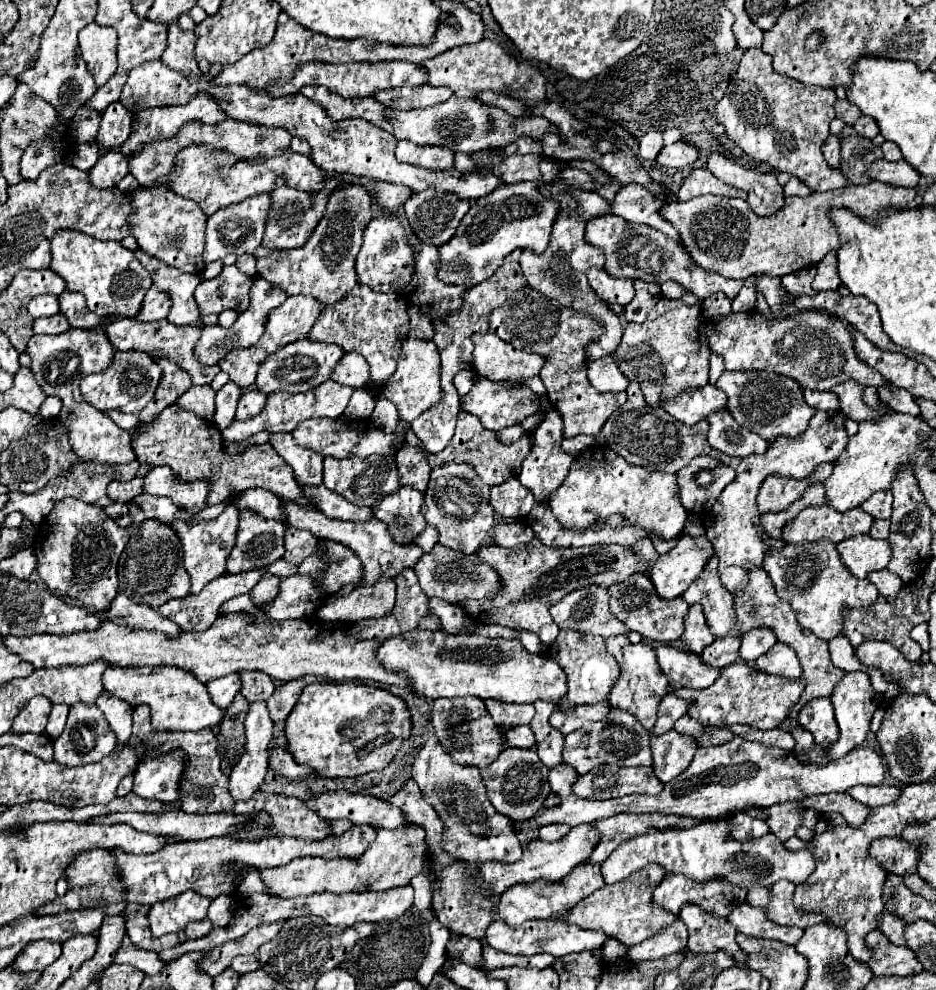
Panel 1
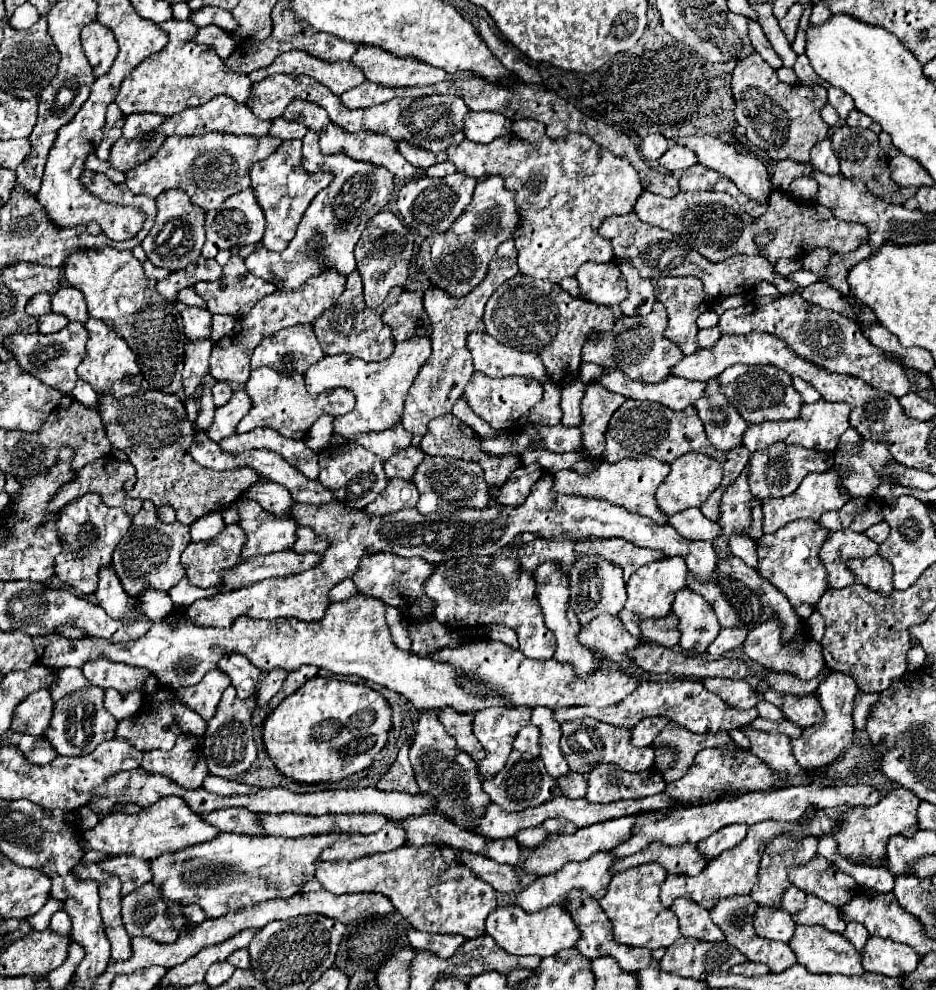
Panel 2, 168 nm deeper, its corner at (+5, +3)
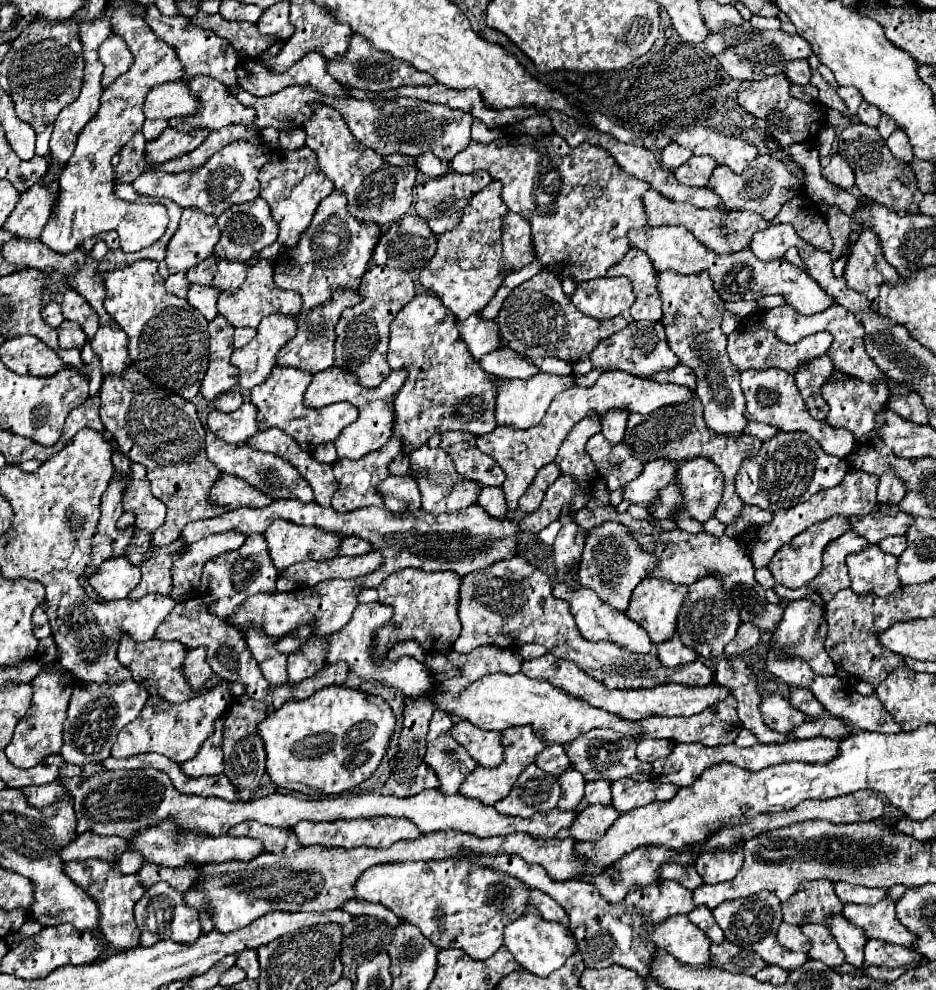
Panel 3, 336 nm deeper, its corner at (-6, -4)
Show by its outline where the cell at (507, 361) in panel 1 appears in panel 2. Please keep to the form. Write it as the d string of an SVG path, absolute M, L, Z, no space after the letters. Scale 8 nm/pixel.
M471 332L471 336L467 338L467 346L473 354L475 370L487 374L489 378L529 376L539 380L541 384L549 382L549 376L545 376L545 368L541 368L541 358L535 352L525 354L515 348L507 348L487 332Z

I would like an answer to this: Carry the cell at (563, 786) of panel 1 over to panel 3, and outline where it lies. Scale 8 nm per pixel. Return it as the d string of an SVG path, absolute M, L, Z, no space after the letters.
M592 781L592 783L586 783L586 795L584 795L584 799L590 805L594 805L594 803L610 805L612 803L610 781Z

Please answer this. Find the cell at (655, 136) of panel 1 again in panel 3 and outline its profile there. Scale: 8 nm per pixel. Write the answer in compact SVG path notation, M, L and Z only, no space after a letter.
M670 143L664 147L662 151L662 161L668 169L678 169L680 165L684 165L688 159L692 157L692 151L688 147L680 147L676 143Z

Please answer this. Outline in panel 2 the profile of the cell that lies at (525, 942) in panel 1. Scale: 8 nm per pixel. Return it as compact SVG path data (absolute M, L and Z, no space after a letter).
M517 906L495 908L487 916L487 934L497 942L497 946L501 946L509 954L517 954L517 956L537 954L543 958L575 946L577 940L581 938L581 932L575 926L571 914L563 908L557 908L557 906L549 906L537 914L535 912L533 914L521 912L521 908L517 908Z

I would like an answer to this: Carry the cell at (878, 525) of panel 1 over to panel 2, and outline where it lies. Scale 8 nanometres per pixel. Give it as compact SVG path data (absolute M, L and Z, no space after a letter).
M883 520L883 522L879 522L879 524L873 524L867 532L865 532L873 542L877 542L877 544L881 544L887 536L889 536L889 524Z

